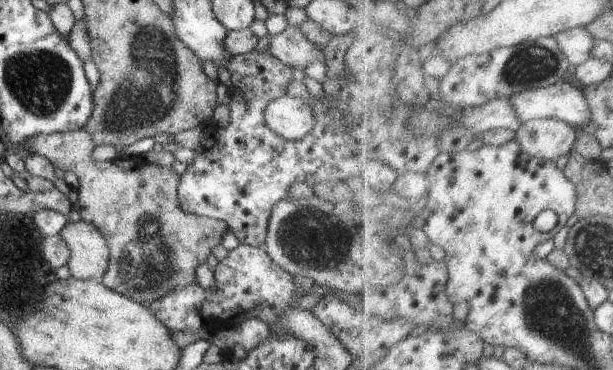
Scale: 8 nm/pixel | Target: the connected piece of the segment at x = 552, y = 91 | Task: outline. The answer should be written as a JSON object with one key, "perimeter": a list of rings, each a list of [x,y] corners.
{"perimeter":[[[562,80],[556,85],[533,89],[513,97],[513,105],[523,123],[540,118],[567,121],[580,132],[593,125],[593,107],[583,89]]]}

